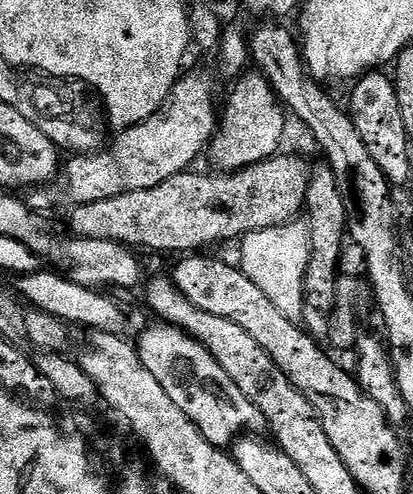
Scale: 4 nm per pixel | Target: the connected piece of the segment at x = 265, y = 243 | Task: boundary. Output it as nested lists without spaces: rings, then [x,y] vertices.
[[[291,221],[280,227],[252,231],[243,236],[238,266],[241,271],[282,309],[289,317],[300,317],[304,313],[304,278],[308,268],[308,258],[312,252],[312,239],[303,222]]]

